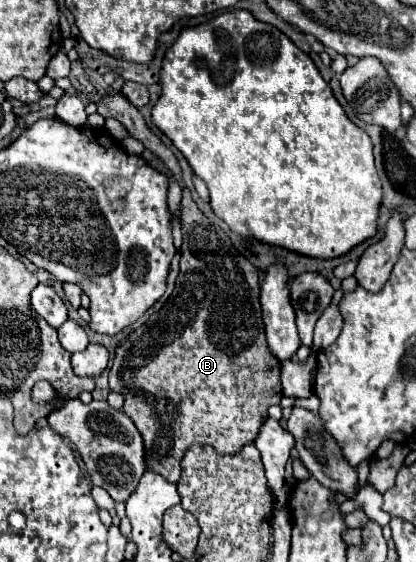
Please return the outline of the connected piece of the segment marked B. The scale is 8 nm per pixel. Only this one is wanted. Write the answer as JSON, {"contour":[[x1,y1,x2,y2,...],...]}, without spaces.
{"contour":[[184,190,182,198,182,234,184,234,184,244,182,244,182,258,180,258,180,276,176,280,176,288,170,294,168,302,148,318,146,324,142,324,138,330,134,330,124,342,118,344,114,364,110,368,110,390,120,392,124,396,124,406,122,410,134,420,138,426,144,444,146,444,146,464,150,470,160,472,168,482,178,482,180,478,180,460,186,454,186,450,192,444,210,444,214,446,220,454,234,454,240,452,240,448,246,442,252,442,258,436,260,426,268,418,268,408,272,404,280,404,282,400,282,386,280,386,280,362,272,352,268,350,266,336,264,336,264,322,262,322,262,312,260,312,260,272,232,246,230,238,224,234,220,226,210,224,210,220,198,210,194,204,192,196,188,190]]}

